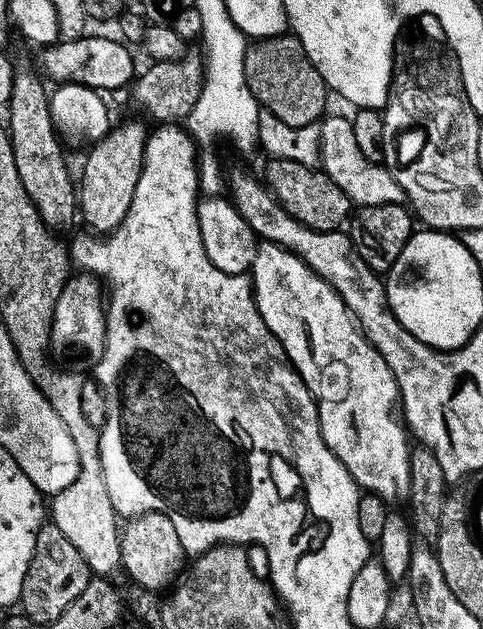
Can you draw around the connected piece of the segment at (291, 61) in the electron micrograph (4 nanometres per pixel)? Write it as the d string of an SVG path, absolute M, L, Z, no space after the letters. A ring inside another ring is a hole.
M292 33L252 40L245 49L245 80L262 108L289 126L311 125L325 115L326 85Z

